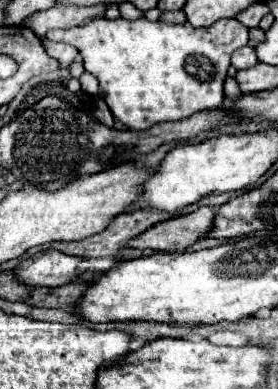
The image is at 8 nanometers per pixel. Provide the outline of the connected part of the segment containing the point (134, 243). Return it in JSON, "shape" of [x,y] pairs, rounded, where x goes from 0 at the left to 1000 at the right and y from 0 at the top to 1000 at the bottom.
{"shape":[[[709,535],[701,545],[629,555],[615,566],[572,571],[522,591],[514,602],[457,622],[464,638],[500,643],[579,643],[579,648],[658,648],[673,632],[709,622],[745,602],[766,571],[759,535]]]}

